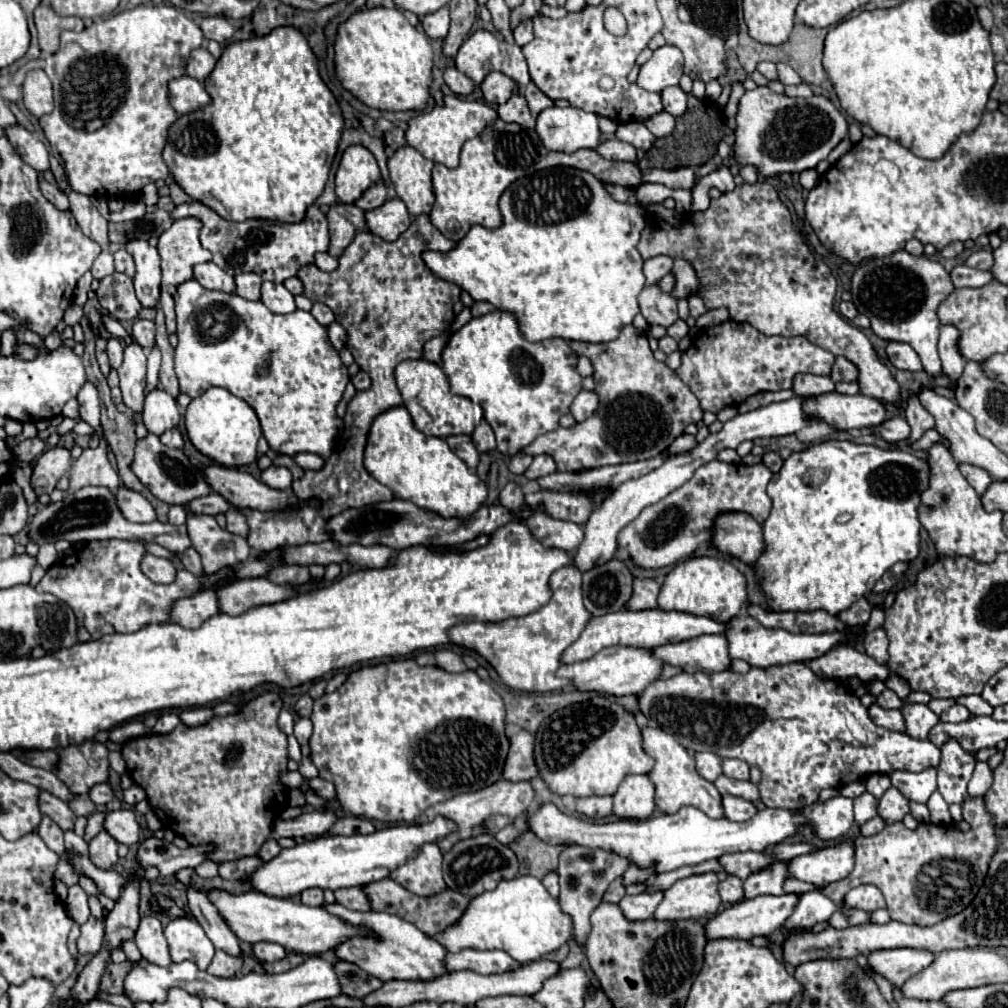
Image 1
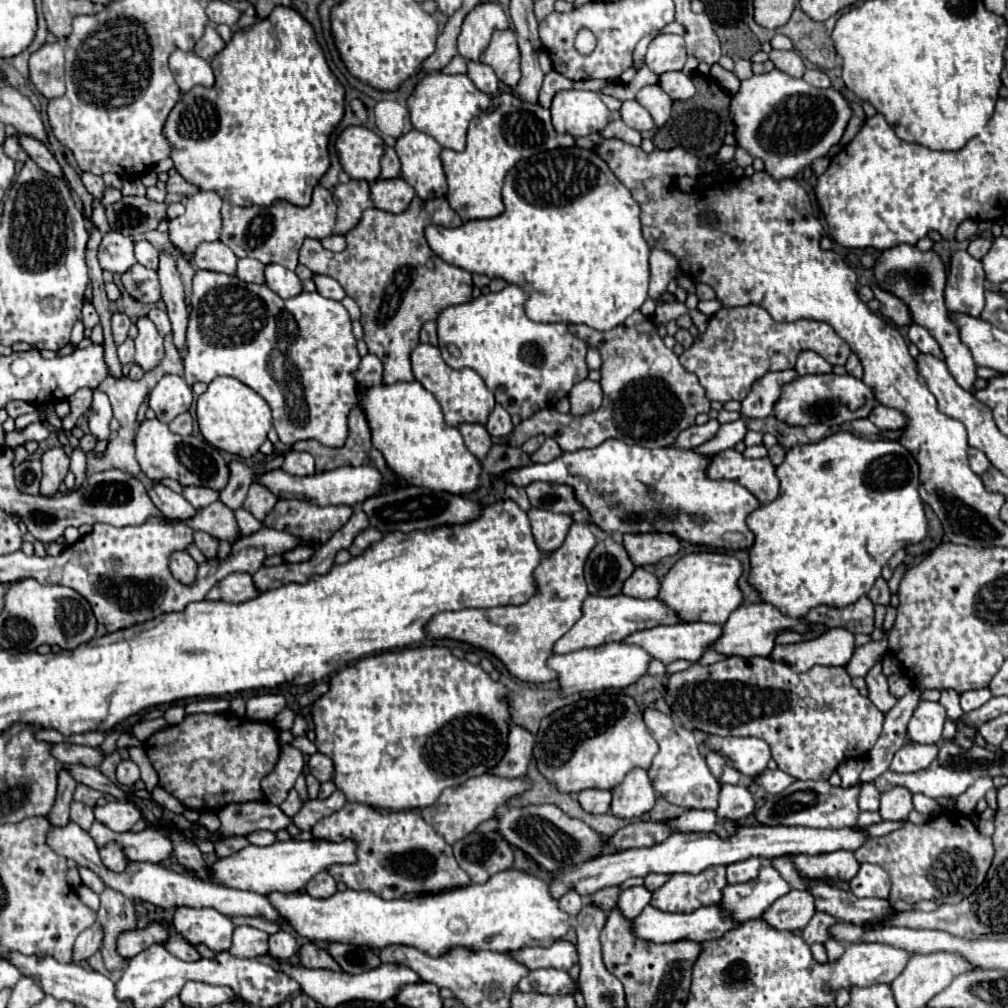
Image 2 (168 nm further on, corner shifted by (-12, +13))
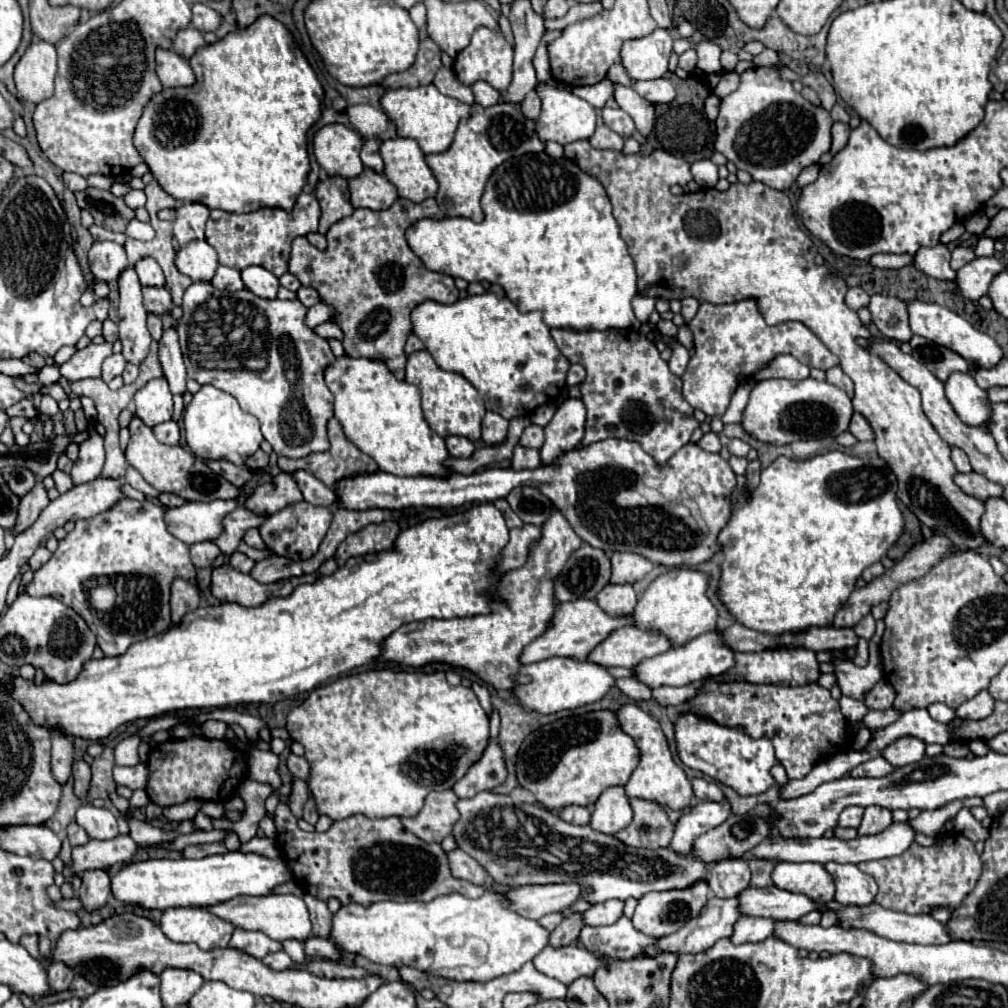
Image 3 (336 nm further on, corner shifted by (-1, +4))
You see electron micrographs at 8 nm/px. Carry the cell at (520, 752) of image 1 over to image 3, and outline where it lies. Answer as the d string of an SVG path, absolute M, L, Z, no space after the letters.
M490 741L482 757L470 765L466 775L454 783L452 791L460 799L474 797L478 791L490 791L496 785L500 785L506 779L506 765L504 765L504 755L502 749L498 747L496 741Z

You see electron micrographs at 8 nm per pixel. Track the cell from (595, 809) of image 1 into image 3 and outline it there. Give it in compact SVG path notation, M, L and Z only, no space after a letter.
M570 805L570 807L566 807L566 809L560 811L560 817L562 817L566 823L588 825L588 823L590 823L590 809L588 809L588 807L576 807L576 805Z

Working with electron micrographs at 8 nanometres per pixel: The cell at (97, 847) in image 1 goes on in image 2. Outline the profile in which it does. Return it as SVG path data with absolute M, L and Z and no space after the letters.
M109 842L109 844L105 844L105 846L99 850L99 854L101 854L103 864L105 864L109 870L115 870L115 872L125 870L125 866L127 866L127 856L123 854L123 848L121 848L119 842Z

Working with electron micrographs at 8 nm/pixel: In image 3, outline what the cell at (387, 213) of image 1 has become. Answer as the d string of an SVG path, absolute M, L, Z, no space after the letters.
M368 167L358 177L348 179L348 191L350 191L350 203L358 207L368 207L368 209L386 209L398 199L396 187L382 175L376 173Z

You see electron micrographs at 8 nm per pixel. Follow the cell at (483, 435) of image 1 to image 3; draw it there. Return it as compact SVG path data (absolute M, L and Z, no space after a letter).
M488 411L486 417L482 419L482 439L488 445L500 445L506 439L508 433L508 419L502 415Z

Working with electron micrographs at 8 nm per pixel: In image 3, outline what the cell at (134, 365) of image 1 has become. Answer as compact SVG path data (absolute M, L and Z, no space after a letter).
M126 267L118 277L120 289L120 303L118 303L118 317L120 317L120 343L122 355L126 361L140 365L142 359L148 355L152 337L146 327L148 311L142 301L142 283L134 271L134 267Z

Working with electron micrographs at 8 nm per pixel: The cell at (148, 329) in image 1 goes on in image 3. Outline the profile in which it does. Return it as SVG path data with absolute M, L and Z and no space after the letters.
M150 313L150 315L148 315L148 327L150 327L150 335L152 335L152 339L160 341L164 327L162 327L162 321L160 321L160 317L158 317L158 315L154 315L154 313Z

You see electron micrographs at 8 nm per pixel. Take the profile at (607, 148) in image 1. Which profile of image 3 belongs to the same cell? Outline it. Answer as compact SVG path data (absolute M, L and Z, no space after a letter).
M598 125L596 133L588 139L592 147L596 149L614 149L614 151L622 151L624 145L624 137L620 137L618 133L614 133L608 125Z

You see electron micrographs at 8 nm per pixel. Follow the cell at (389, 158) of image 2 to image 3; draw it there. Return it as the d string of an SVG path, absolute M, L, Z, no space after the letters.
M376 137L364 139L362 149L360 149L360 159L362 159L362 163L364 163L366 167L382 173L382 171L384 171L384 163L382 163L382 157L380 157L378 147L380 147L380 141L378 141Z

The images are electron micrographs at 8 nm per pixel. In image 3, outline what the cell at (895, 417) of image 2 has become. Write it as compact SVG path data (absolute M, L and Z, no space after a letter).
M854 413L850 419L850 427L848 431L858 439L858 441L872 441L874 433L870 431L870 425L866 423L866 419L860 413Z

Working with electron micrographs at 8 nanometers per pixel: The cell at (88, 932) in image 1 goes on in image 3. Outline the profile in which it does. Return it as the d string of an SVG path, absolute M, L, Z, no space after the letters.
M54 963L48 967L48 983L50 983L52 993L66 991L72 979L74 979L74 973L64 963Z

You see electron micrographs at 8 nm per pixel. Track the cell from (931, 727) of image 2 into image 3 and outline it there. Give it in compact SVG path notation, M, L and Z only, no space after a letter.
M904 737L886 747L884 759L894 767L904 767L910 763L918 763L918 759L924 757L924 743L914 737Z

